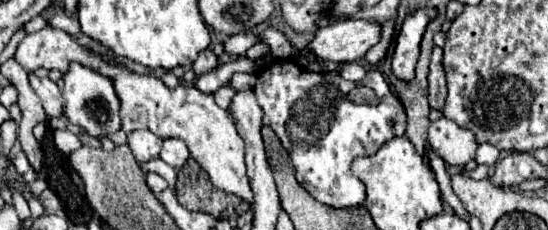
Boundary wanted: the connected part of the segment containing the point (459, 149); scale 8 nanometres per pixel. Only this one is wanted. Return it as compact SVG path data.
M438 118L428 128L428 140L438 156L450 166L464 166L476 154L476 140L470 130L464 130L448 118Z

